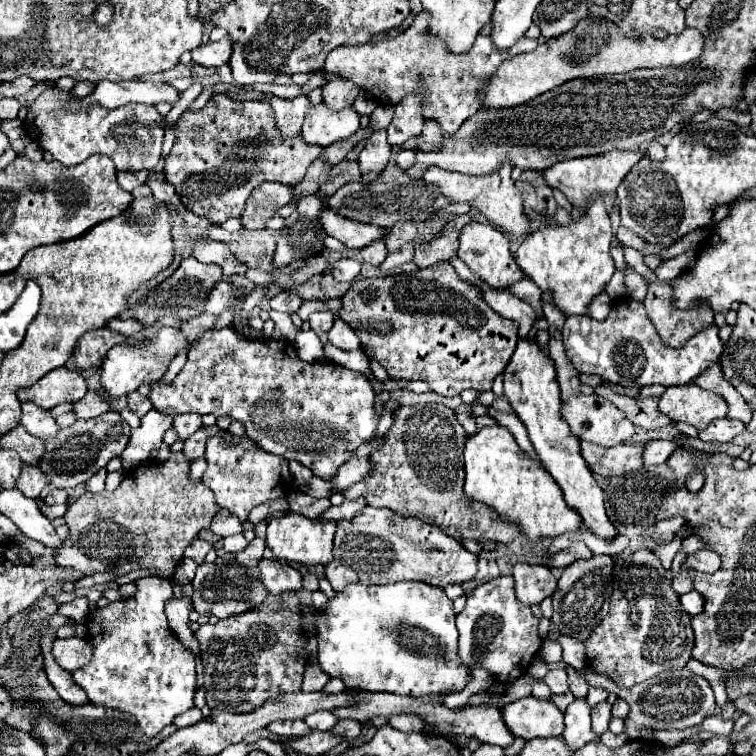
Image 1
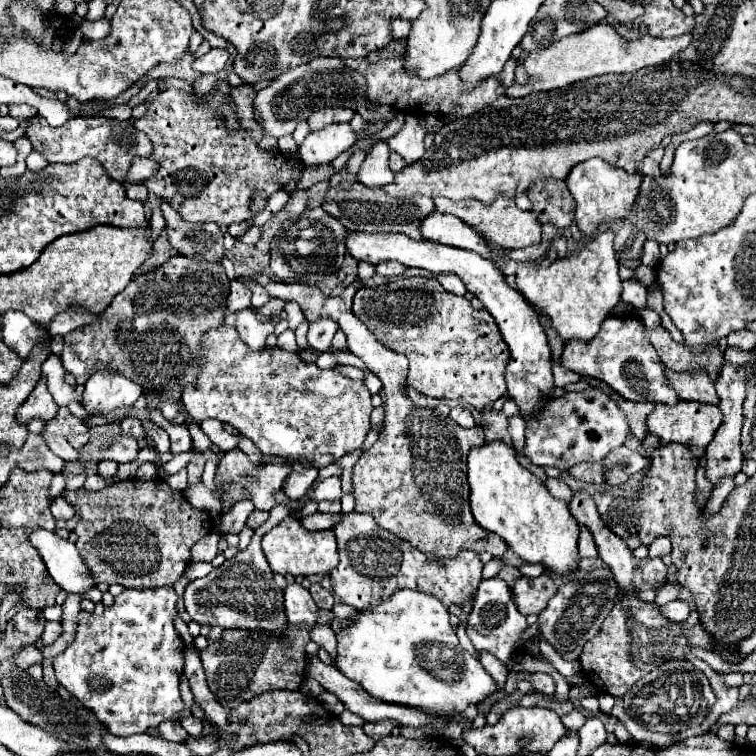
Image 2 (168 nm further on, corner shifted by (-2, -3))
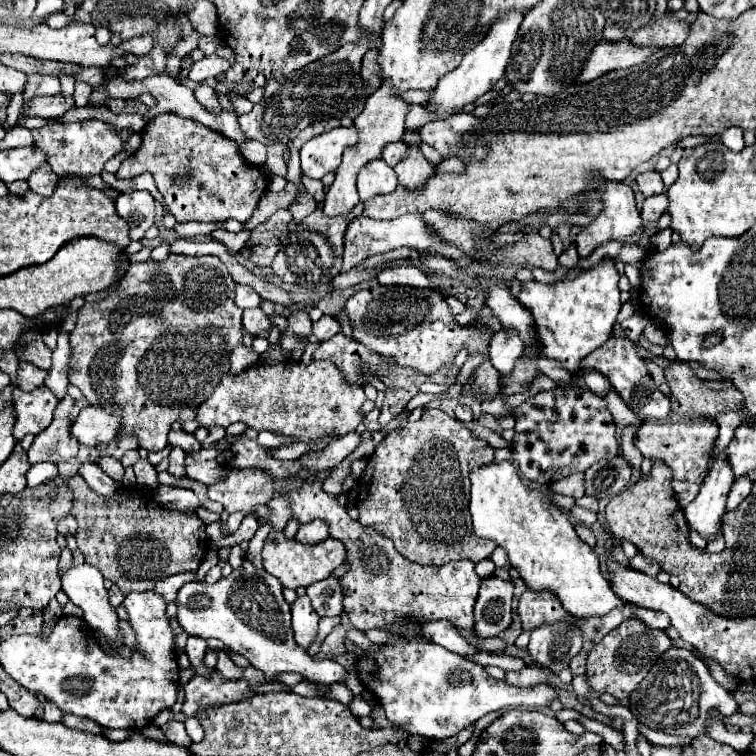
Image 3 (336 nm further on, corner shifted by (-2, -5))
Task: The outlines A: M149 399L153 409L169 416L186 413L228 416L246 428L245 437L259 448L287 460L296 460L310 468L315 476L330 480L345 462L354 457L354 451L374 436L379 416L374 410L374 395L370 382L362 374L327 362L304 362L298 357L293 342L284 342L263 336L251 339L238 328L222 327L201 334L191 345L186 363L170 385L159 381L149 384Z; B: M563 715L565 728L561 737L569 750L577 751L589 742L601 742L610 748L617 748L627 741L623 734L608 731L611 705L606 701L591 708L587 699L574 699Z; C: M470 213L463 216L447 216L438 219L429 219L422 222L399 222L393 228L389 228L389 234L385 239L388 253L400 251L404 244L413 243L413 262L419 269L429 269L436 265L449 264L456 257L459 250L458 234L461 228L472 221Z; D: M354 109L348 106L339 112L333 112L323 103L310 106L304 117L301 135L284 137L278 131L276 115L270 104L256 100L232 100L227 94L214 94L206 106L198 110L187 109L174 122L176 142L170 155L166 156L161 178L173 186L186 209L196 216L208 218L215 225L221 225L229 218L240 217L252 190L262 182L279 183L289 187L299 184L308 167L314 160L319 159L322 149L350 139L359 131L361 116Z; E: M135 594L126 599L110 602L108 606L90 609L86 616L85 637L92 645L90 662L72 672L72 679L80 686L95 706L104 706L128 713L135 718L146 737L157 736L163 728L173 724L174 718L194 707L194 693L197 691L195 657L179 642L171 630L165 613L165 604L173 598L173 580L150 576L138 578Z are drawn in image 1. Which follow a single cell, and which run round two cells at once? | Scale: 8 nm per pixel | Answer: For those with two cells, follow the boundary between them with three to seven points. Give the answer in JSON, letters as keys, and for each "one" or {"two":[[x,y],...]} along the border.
{"A":"one","B":{"two":[[591,708],[590,728],[596,734],[607,731]]},"C":"one","D":{"two":[[301,134],[301,138],[304,141],[317,145],[321,149]]},"E":"one"}

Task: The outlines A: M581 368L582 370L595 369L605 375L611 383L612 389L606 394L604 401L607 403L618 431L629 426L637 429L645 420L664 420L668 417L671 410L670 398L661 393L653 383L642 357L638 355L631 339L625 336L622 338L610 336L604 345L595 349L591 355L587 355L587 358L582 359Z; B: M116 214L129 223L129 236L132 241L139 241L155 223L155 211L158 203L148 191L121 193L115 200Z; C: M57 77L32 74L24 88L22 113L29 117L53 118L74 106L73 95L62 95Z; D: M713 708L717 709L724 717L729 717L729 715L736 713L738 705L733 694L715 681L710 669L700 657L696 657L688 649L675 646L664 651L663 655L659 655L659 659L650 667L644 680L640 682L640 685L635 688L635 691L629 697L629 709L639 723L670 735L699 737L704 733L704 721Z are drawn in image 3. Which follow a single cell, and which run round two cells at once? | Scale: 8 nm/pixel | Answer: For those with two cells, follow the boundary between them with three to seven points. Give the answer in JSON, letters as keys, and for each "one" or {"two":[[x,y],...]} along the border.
{"A":{"two":[[613,387],[613,390],[641,421]]},"B":"one","C":{"two":[[59,93],[33,96],[23,102]]},"D":"one"}

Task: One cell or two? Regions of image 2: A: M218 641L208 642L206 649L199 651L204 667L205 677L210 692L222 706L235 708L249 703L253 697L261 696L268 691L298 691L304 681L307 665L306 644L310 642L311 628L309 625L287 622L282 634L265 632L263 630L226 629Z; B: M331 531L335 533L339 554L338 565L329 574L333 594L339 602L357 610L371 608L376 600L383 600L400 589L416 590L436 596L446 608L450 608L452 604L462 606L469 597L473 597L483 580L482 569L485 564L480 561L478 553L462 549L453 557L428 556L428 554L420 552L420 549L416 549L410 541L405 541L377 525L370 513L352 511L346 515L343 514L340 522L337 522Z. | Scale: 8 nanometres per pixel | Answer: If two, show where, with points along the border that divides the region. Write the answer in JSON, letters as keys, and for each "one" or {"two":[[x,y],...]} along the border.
{"A":"one","B":"one"}

